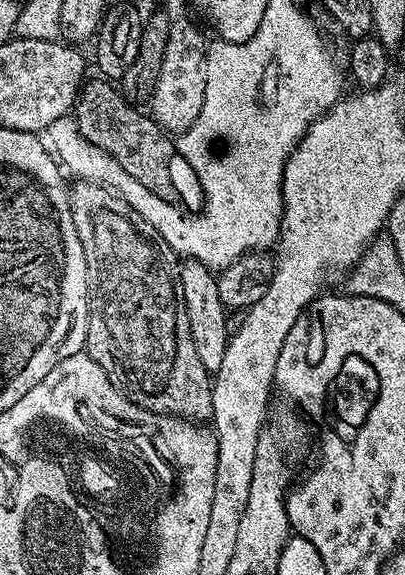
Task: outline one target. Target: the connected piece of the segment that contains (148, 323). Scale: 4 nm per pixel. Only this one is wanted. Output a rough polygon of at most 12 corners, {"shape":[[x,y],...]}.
{"shape":[[70,188],[85,353],[133,404],[214,415],[176,254],[118,193]]}

